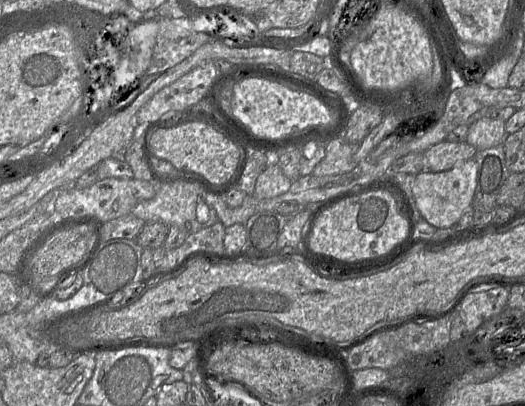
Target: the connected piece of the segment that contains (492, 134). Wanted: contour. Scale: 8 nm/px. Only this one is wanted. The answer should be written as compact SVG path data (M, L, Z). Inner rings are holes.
M483 117L469 126L466 141L477 150L485 150L503 144L506 136L505 121Z

